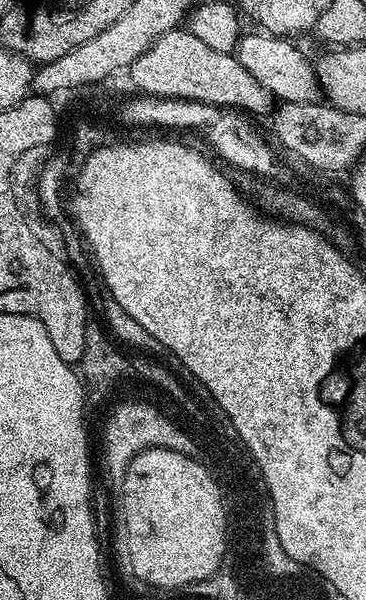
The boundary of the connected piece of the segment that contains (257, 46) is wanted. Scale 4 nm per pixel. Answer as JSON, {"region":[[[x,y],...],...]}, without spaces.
{"region":[[[265,31],[253,32],[247,32],[238,40],[236,56],[244,71],[248,71],[256,79],[256,83],[264,83],[264,87],[268,87],[270,94],[279,102],[317,102],[320,90],[315,62],[302,57],[293,40],[276,37]]]}

